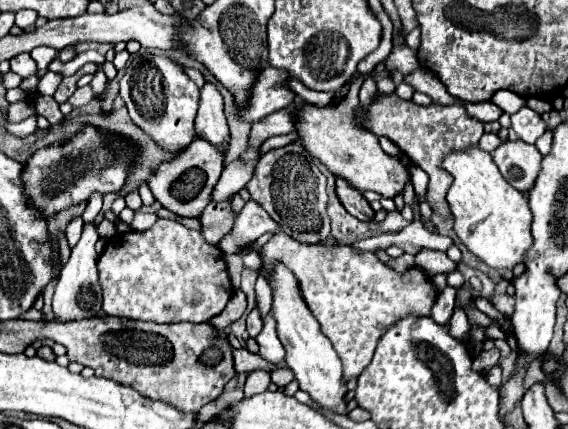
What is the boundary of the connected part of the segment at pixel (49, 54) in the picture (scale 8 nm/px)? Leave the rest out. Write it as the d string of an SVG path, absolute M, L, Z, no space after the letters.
M38 46L30 52L30 56L38 62L38 78L42 78L46 72L48 72L48 64L56 58L56 50L50 48L50 46Z

